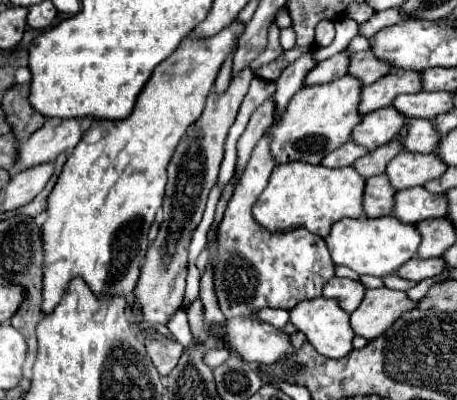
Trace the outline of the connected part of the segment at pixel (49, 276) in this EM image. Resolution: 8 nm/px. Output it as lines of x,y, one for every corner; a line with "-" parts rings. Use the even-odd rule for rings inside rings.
235,20
231,26
221,30
213,38
205,40
193,40
185,38
171,54
171,58
165,58
157,68
155,74
151,74
151,82
143,86
143,94
139,94
139,102
135,102
135,110
131,112
131,118
123,118
123,122
99,122
93,120
91,126
83,132
85,138
79,140
79,144
73,148
73,152
67,156
67,162
63,166
63,172
51,190
47,198
47,220
41,226
43,234
43,304
41,312
51,314
61,296
65,294
65,288
73,278
83,278
85,284
91,288
91,292
97,298
109,298
109,296
127,296
133,292
139,268
143,264
145,252
147,252
147,232
149,226
155,220
155,212
163,202
163,190
167,182
167,164
183,138
185,130
199,118
203,112
207,94
211,92
211,86
217,78
217,72
227,58
227,54
233,52
237,38
243,34
245,26
-
185,60
185,72
175,74
173,62

